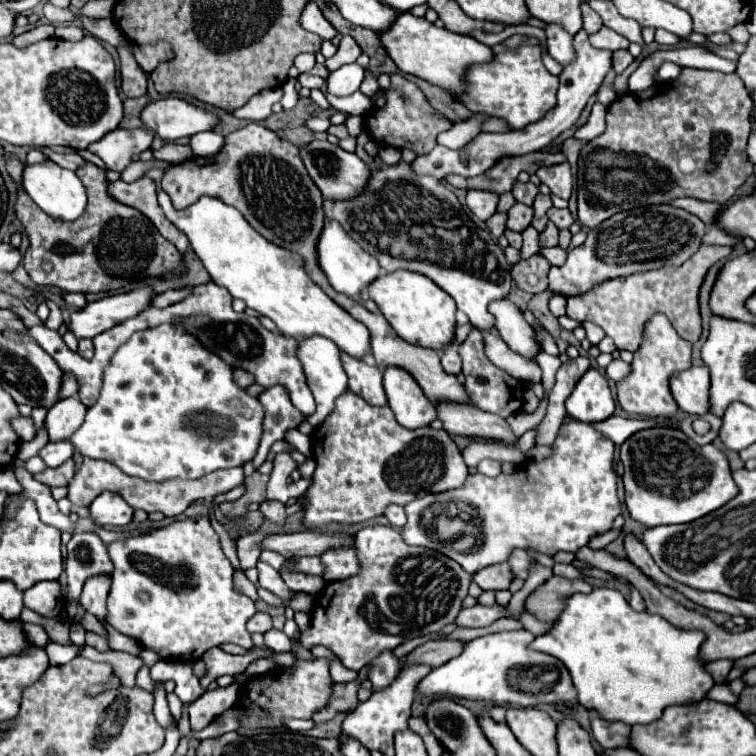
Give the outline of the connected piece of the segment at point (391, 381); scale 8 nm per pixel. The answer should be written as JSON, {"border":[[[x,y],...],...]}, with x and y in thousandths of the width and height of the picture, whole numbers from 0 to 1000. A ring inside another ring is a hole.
{"border":[[[508,488],[511,525],[524,557],[537,567],[566,565],[574,554],[574,536],[563,528],[553,507],[532,488]]]}

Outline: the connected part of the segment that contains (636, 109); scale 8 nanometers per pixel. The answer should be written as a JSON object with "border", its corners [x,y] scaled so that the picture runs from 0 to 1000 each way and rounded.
{"border":[[[902,91],[897,104],[892,107],[881,107],[881,110],[870,110],[854,120],[841,120],[841,123],[828,123],[823,128],[817,128],[810,139],[804,139],[804,149],[802,149],[802,173],[783,184],[780,189],[775,189],[770,194],[767,202],[767,213],[765,213],[765,290],[772,300],[786,303],[791,300],[796,292],[802,292],[804,287],[810,287],[812,282],[820,279],[831,279],[831,276],[841,276],[849,271],[868,271],[868,269],[884,269],[889,263],[897,261],[918,261],[926,266],[947,266],[947,269],[960,269],[974,250],[995,231],[995,216],[989,216],[987,210],[987,189],[992,181],[992,147],[995,147],[995,134],[992,134],[992,123],[987,118],[987,112],[981,110],[981,104],[974,97],[952,97],[952,94],[942,94],[942,91]]]}

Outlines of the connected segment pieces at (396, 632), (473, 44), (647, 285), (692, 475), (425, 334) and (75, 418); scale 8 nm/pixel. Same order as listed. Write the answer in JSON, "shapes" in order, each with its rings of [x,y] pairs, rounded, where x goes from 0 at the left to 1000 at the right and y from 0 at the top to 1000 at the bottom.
{"shapes":[[[[508,694],[476,700],[471,705],[471,731],[476,745],[474,758],[455,769],[434,771],[429,782],[415,790],[413,827],[399,835],[397,843],[402,858],[429,853],[452,874],[458,885],[479,885],[500,864],[524,858],[534,848],[556,843],[558,835],[566,840],[582,835],[587,827],[601,824],[611,806],[611,792],[619,787],[619,774],[624,766],[622,758],[616,758],[603,742],[595,742],[595,737],[571,726],[537,721],[521,697]]],[[[529,17],[519,28],[519,33],[500,46],[505,62],[511,65],[511,70],[519,75],[519,81],[532,97],[542,97],[556,104],[563,104],[566,110],[579,112],[598,126],[601,118],[611,118],[611,91],[616,91],[616,86],[648,81],[648,62],[638,60],[627,49],[606,46],[593,38],[577,36],[563,25],[548,22],[545,17]]],[[[929,324],[929,329],[921,335],[921,340],[913,340],[902,353],[881,353],[860,361],[841,361],[841,366],[828,366],[817,372],[804,372],[791,377],[791,382],[783,382],[780,388],[754,393],[751,396],[751,419],[772,427],[783,425],[794,430],[815,454],[815,459],[823,464],[844,464],[849,456],[849,438],[852,430],[862,422],[865,414],[878,414],[894,440],[921,454],[929,443],[929,419],[926,419],[926,401],[923,388],[929,380],[929,372],[937,361],[937,356],[950,348],[952,343],[963,340],[968,335],[968,327],[950,327],[950,324]]],[[[897,567],[844,570],[823,586],[820,610],[825,615],[828,671],[836,687],[854,697],[921,689],[976,655],[960,599],[947,589],[923,589]]],[[[521,358],[500,366],[495,377],[487,382],[489,396],[497,398],[513,427],[521,433],[521,438],[540,454],[566,459],[574,464],[585,464],[590,456],[598,456],[601,451],[601,435],[603,435],[603,403],[601,396],[590,388],[585,388],[566,366],[558,366],[556,361],[542,358]]],[[[103,525],[82,528],[77,530],[77,536],[66,538],[61,549],[61,565],[63,565],[66,583],[87,581],[87,573],[95,573],[98,567],[103,567],[103,562],[108,562],[111,549],[114,549],[114,536],[108,536]]]]}

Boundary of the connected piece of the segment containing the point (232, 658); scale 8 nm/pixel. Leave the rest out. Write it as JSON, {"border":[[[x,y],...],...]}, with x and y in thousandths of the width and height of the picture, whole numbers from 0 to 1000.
{"border":[[[283,856],[283,858],[272,861],[267,869],[267,874],[275,882],[275,893],[265,898],[265,906],[270,911],[275,911],[275,906],[280,901],[286,901],[286,896],[323,890],[328,885],[328,880],[333,880],[339,872],[349,872],[349,869],[352,869],[352,864],[347,864],[347,861],[333,861],[333,864],[323,864],[323,866],[302,866],[302,864],[291,861],[288,856]]]}

